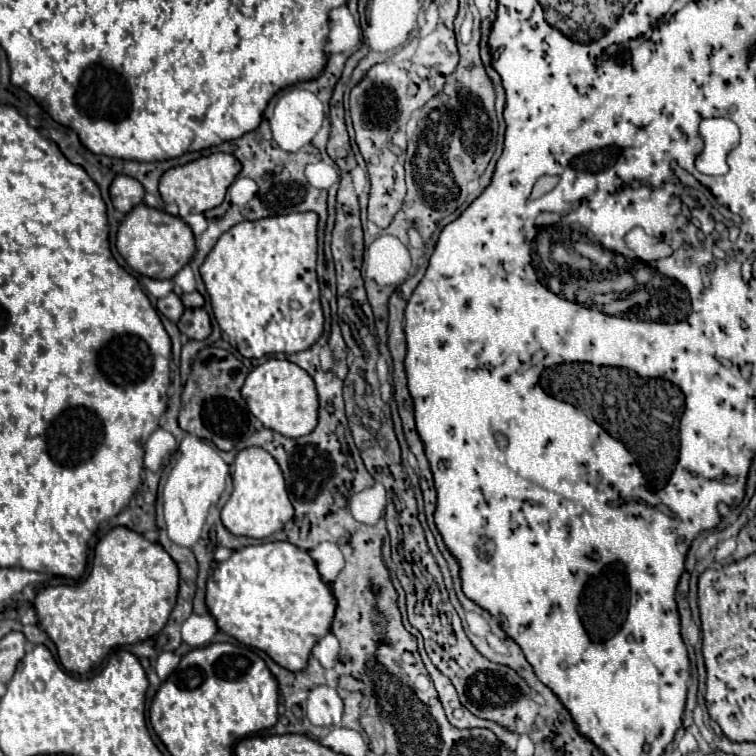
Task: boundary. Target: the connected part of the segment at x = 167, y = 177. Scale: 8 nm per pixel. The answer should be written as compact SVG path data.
M218 152L212 156L200 158L196 162L190 162L186 166L172 168L160 180L162 200L166 204L174 202L180 208L182 218L192 212L206 212L206 210L216 208L224 202L226 190L234 182L234 178L240 174L240 170L242 170L242 164L232 154L226 154L226 152Z

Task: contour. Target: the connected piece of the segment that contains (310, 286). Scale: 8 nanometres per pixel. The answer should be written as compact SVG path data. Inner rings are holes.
M314 212L274 216L274 218L264 218L260 222L240 222L240 224L236 224L234 228L230 228L228 232L224 232L220 236L220 240L216 242L216 246L212 248L212 252L206 256L204 264L200 266L202 280L204 280L206 290L210 294L210 300L212 300L214 316L216 316L222 332L230 336L230 344L244 358L262 358L262 356L270 356L270 354L296 354L296 352L302 352L302 350L310 348L322 336L322 332L324 332L324 314L322 314L322 306L320 306L320 286L318 286L318 278L316 278L316 250L318 250L316 232L318 232L318 214L314 214ZM292 302L300 302L300 308L292 308Z

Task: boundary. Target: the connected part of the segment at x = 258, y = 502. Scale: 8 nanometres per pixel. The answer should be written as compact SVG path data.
M244 448L242 452L238 452L232 464L232 480L234 480L232 496L222 508L222 522L232 534L260 540L282 530L284 524L292 520L294 508L288 498L284 476L270 452L262 448Z

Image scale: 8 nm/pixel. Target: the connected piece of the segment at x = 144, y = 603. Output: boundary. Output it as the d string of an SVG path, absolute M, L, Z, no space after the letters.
M118 526L112 528L98 542L92 572L84 582L78 582L74 586L70 584L48 586L36 596L34 606L38 612L40 626L48 632L48 636L58 648L58 658L62 666L74 674L88 674L102 662L102 658L110 652L110 648L144 642L154 634L158 634L168 622L176 596L178 596L178 566L174 566L170 554L166 554L166 550L158 546L158 542L148 542L142 534Z

